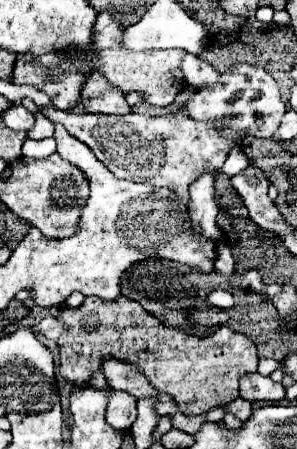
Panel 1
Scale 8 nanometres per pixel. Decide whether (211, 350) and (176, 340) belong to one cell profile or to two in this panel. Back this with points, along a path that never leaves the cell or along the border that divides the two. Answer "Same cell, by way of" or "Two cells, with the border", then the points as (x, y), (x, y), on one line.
Same cell, by way of (193, 351)

